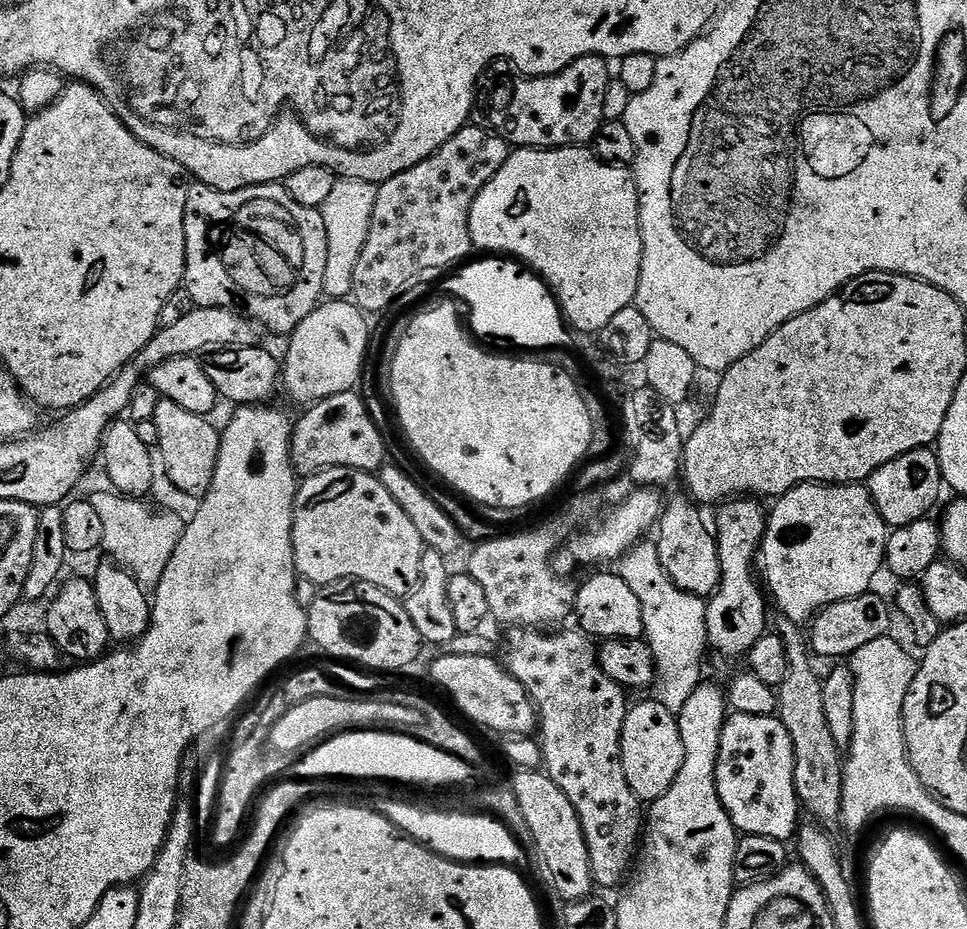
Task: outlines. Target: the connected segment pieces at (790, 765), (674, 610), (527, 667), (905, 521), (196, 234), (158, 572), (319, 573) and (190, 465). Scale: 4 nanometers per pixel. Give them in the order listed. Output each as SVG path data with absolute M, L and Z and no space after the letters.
M735 711L729 715L724 722L722 742L718 750L716 785L718 798L726 814L732 819L737 833L785 842L791 841L791 836L793 839L797 835L802 824L802 805L794 786L794 742L790 742L786 726L775 715L758 717Z
M641 542L618 561L618 575L630 590L634 590L642 606L644 619L643 639L656 663L654 699L666 710L679 714L686 706L686 698L702 682L700 667L704 655L709 655L708 631L706 630L707 603L701 597L682 590L662 570L662 558L658 558L655 543Z
M534 628L511 629L507 633L506 667L522 682L536 707L538 743L548 777L578 810L590 850L593 881L599 887L619 889L642 844L642 804L626 782L620 757L622 726L630 700L624 697L625 689L600 669L597 649L583 631L560 631L564 630L549 634Z
M931 447L910 450L910 454L902 454L894 458L894 462L886 462L886 466L882 466L866 481L866 487L876 503L878 514L882 514L889 529L910 526L910 522L925 519L940 496L940 457Z
M199 182L188 184L188 197L186 198L186 210L184 211L184 233L186 234L186 266L184 267L184 283L182 287L188 291L193 305L198 308L230 308L245 316L249 320L255 320L261 329L272 332L292 331L308 317L315 308L319 308L324 296L322 281L326 278L326 222L321 209L310 206L298 206L290 194L286 194L283 183L259 184L242 190L230 190L219 192L210 186Z
M115 490L91 493L94 510L102 518L104 539L103 551L109 552L111 559L126 569L136 581L145 586L155 586L166 574L170 558L182 538L186 524L176 512L155 512L144 505L145 501L131 496L121 496Z
M327 468L316 476L307 477L297 487L292 545L296 570L303 579L318 586L352 581L373 584L397 598L406 598L420 584L420 567L426 551L414 522L410 522L406 510L394 502L379 475L353 468Z
M163 398L158 402L158 410L154 410L152 421L158 426L158 456L162 461L163 475L164 472L168 475L169 482L178 491L195 498L203 497L212 485L214 470L218 468L221 429L215 428L209 417L190 414L190 410L182 410L178 402Z

